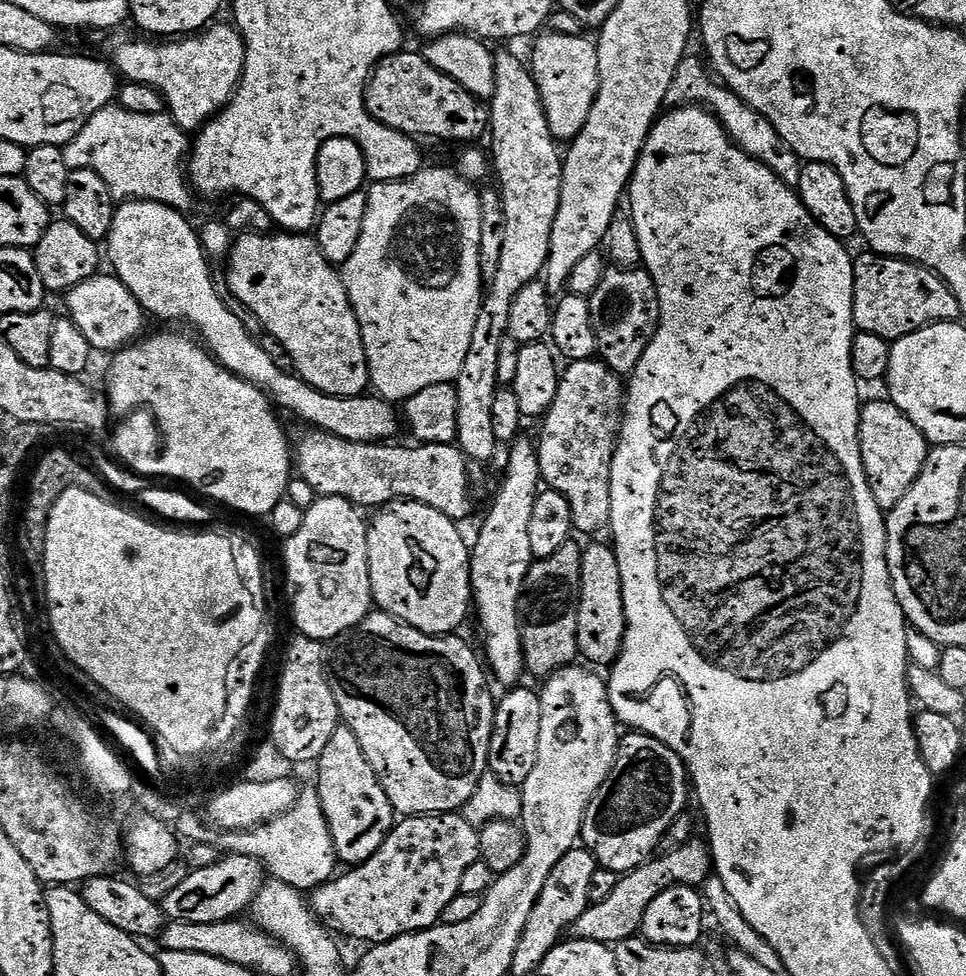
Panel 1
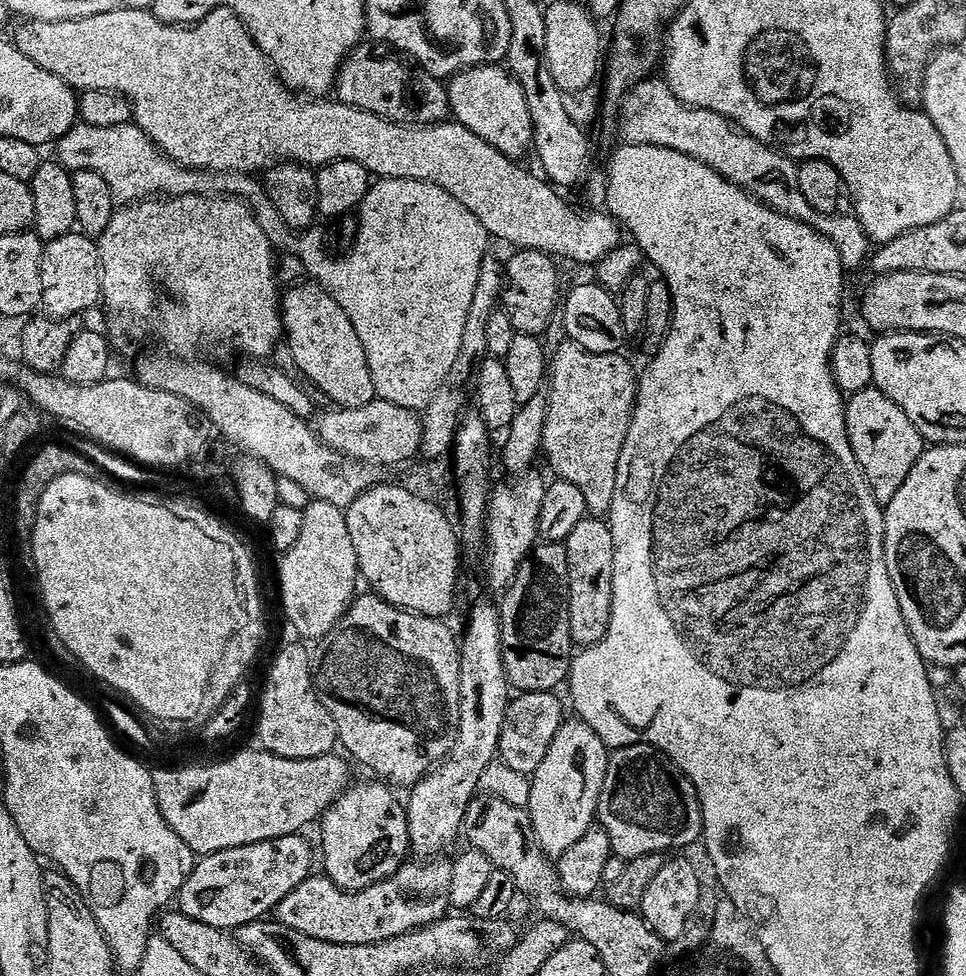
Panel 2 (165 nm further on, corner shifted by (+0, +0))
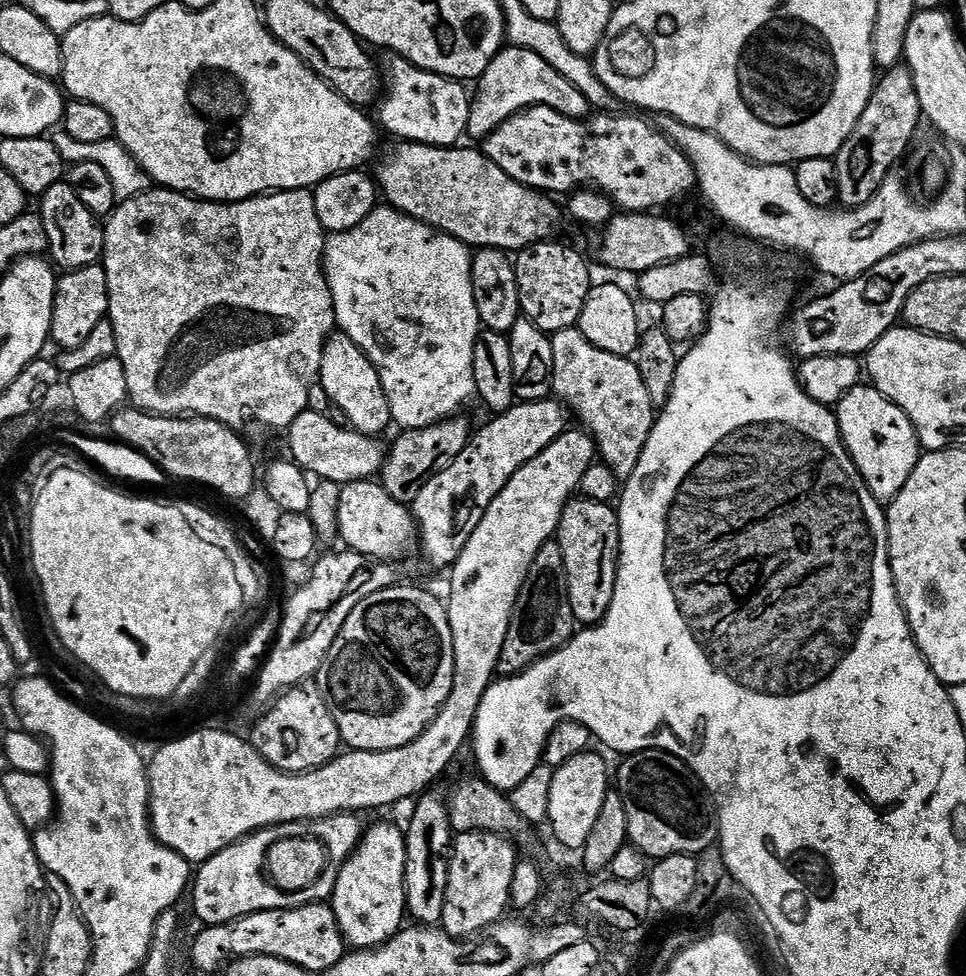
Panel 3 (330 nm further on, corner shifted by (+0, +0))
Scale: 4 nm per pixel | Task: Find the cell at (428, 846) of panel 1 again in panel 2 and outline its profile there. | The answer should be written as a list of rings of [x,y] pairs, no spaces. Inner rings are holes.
[[[416,862],[413,868],[405,867],[365,892],[344,892],[327,875],[313,874],[282,898],[274,916],[290,930],[322,942],[346,946],[381,944],[445,919],[450,908],[450,868],[440,863],[444,862]]]

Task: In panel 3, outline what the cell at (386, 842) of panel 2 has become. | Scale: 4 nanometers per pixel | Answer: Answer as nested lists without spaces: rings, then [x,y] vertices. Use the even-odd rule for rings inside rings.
[[[376,824],[372,829],[361,835],[360,843],[352,849],[345,859],[338,874],[338,882],[332,891],[331,905],[336,915],[336,926],[340,935],[353,949],[377,948],[395,936],[401,928],[405,927],[405,904],[407,894],[404,892],[404,875],[406,874],[407,842],[405,833],[392,824]]]

